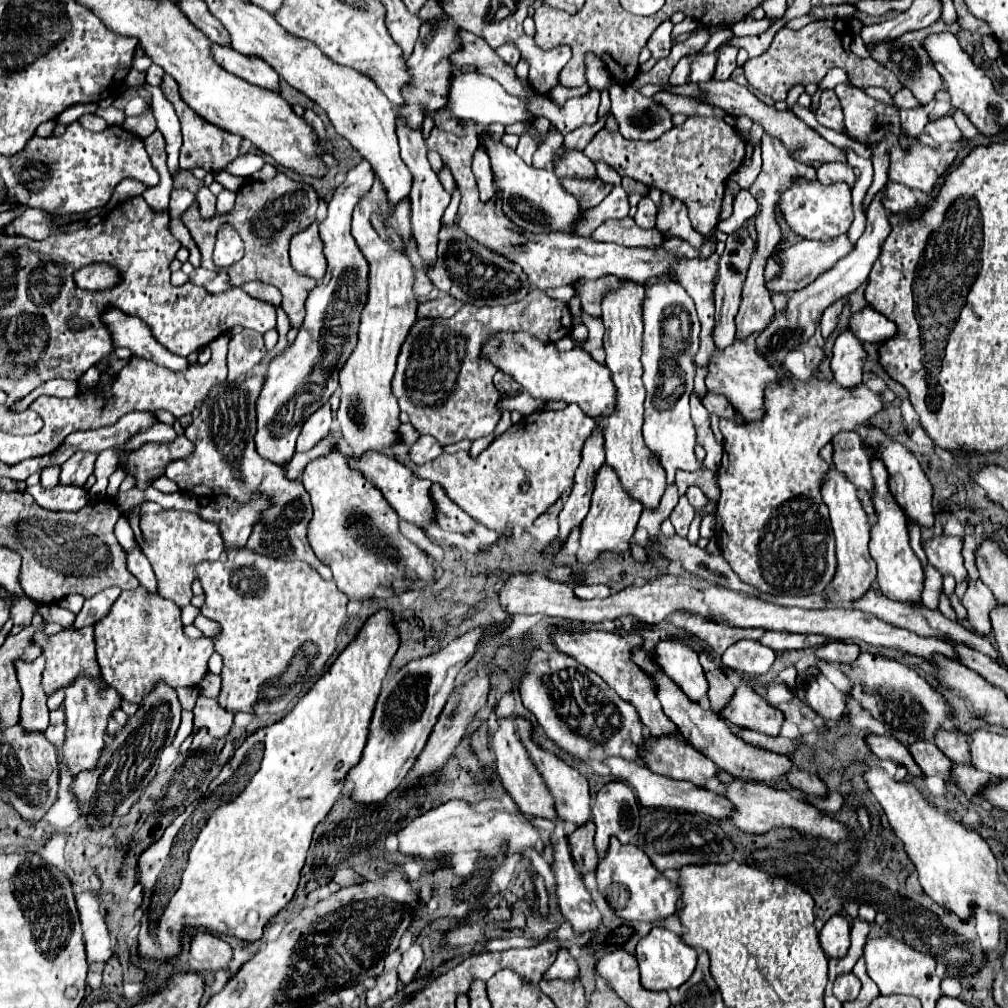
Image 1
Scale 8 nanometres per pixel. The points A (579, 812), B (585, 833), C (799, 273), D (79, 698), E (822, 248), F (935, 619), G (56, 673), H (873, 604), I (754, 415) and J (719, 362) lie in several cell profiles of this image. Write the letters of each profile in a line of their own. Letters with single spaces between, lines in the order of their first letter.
A
B
C E
D
F H
G
I J

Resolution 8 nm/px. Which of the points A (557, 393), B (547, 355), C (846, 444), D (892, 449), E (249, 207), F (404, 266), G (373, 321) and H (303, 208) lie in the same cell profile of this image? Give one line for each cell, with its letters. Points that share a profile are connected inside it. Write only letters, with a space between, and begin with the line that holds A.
A B
C
D
E H
F G

